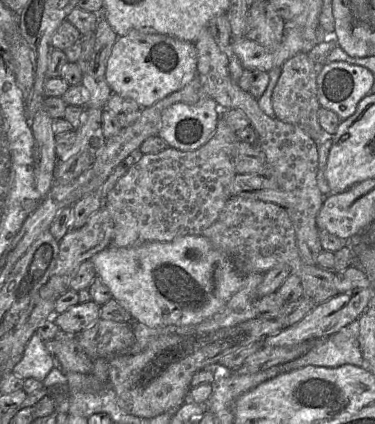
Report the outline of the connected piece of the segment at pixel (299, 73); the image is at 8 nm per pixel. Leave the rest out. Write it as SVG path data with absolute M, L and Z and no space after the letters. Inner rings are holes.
M298 53L289 58L281 66L281 74L272 93L272 106L275 118L300 127L318 146L331 139L318 122L320 104L317 96L317 71L315 63L307 53Z

